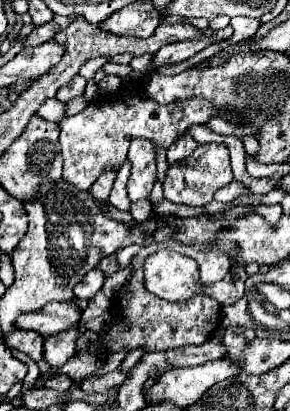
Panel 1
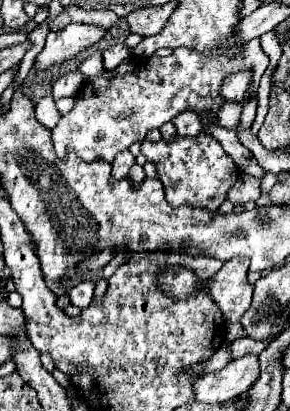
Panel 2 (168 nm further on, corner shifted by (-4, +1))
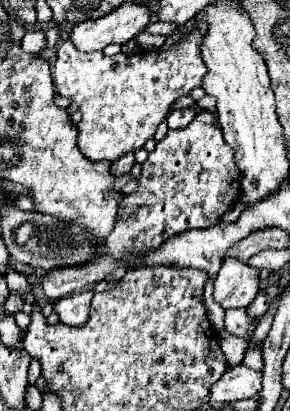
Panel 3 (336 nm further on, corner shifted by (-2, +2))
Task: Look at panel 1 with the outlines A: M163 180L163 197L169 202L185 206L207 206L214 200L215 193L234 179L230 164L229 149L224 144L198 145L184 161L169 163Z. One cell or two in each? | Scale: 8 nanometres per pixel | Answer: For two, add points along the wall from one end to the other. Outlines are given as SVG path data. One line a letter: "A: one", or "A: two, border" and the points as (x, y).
A: one

